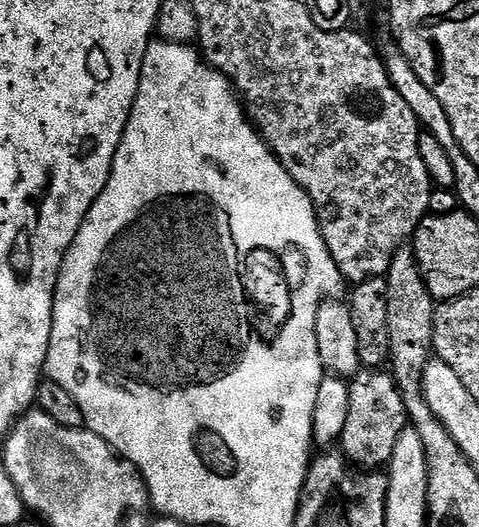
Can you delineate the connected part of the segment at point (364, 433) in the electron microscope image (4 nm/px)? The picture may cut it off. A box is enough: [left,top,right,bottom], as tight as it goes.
[339,369,409,470]

